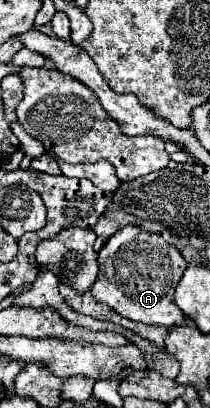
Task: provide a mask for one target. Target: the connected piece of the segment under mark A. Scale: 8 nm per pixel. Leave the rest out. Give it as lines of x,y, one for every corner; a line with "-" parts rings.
125,226
99,250
99,276
91,286
91,296
135,322
165,328
183,326
185,314
175,304
173,294
185,268
185,258
161,234

